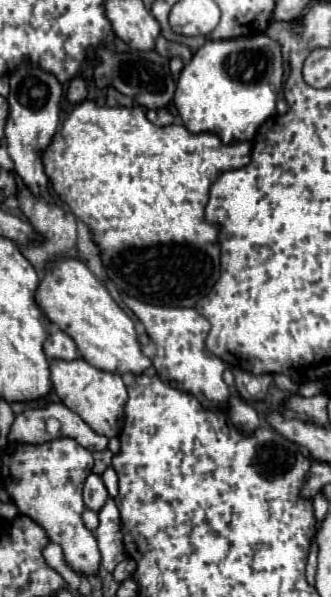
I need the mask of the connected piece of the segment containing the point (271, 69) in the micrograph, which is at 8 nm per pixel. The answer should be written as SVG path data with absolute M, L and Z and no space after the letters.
M265 34L243 36L233 40L207 40L181 70L173 104L189 132L217 132L225 144L251 140L257 128L275 114L277 94L283 82L283 56L281 46Z

